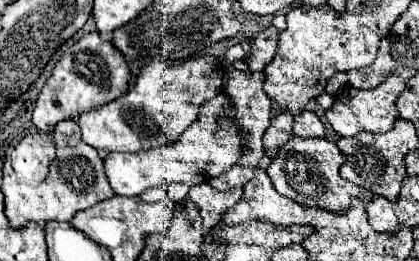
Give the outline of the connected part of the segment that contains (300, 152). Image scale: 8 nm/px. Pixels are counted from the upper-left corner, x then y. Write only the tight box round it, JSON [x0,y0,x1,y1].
[267,137,373,211]

